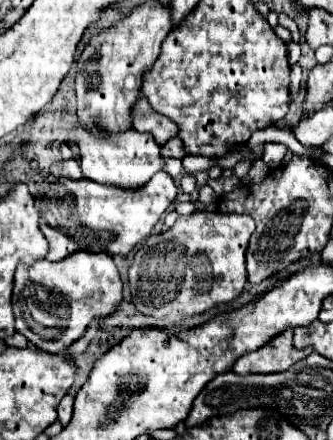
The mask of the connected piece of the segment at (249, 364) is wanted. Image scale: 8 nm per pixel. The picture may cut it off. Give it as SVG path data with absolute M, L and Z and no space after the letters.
M293 331L281 333L279 337L275 337L275 341L267 343L263 349L257 349L239 357L233 371L237 375L287 371L291 365L305 359L313 351L313 349L295 349L291 339L293 339Z

